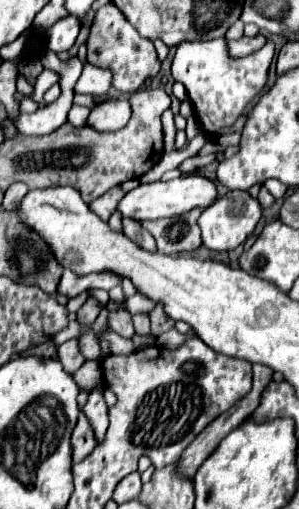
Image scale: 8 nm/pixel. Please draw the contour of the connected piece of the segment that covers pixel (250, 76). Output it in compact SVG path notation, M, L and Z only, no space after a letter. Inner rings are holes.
M226 39L184 41L178 45L172 61L172 77L184 83L194 105L194 113L202 131L214 139L222 129L228 129L244 113L246 105L266 87L268 69L274 57L274 43L268 41L260 51L246 57L230 57Z

